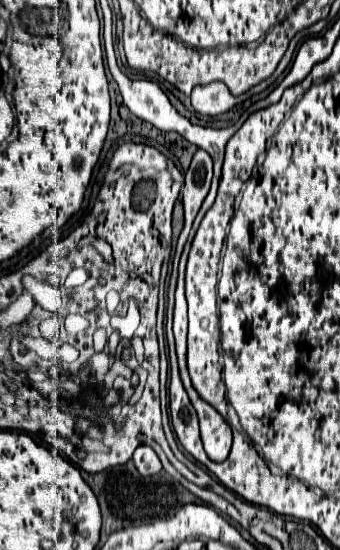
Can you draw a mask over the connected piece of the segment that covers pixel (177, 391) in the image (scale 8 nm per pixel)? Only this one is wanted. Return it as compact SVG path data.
M174 359L170 361L170 419L172 419L172 427L178 435L178 441L182 443L182 447L186 451L198 451L198 457L206 457L204 449L202 449L202 441L200 441L200 433L198 433L198 417L196 411L192 409L192 403L182 387L182 381L176 379L178 375L178 367L174 363Z

